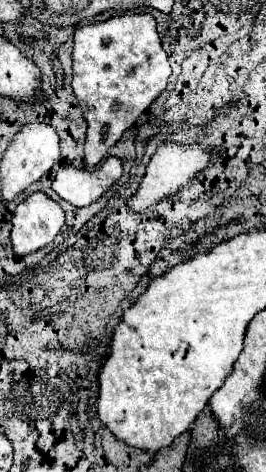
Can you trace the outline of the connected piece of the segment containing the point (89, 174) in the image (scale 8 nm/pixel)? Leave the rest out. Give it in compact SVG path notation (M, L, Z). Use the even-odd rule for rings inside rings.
M110 156L94 170L82 170L76 166L62 168L52 188L56 194L72 206L88 206L98 200L118 178L122 176L122 160Z

